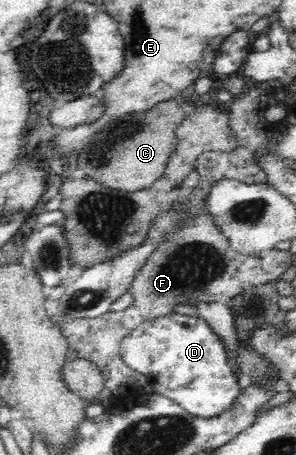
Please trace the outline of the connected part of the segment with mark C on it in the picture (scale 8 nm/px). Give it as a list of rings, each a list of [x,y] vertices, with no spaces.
[[[169,99],[145,112],[120,117],[99,130],[79,154],[79,168],[87,178],[113,190],[137,192],[164,176],[171,154],[178,150],[178,127],[186,120],[180,100]]]

